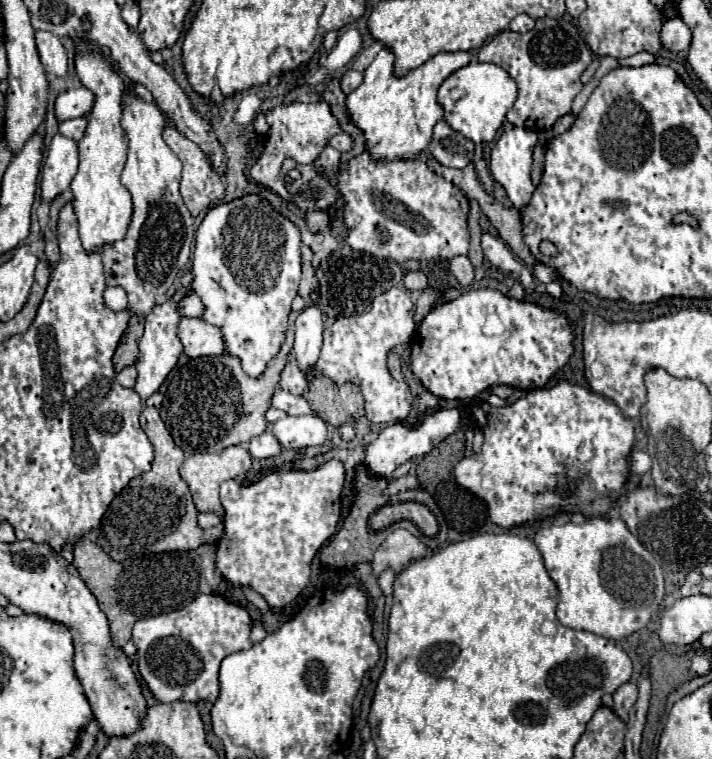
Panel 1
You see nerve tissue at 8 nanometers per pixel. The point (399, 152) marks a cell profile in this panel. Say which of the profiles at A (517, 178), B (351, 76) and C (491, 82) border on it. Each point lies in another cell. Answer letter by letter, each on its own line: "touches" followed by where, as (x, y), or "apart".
A: apart
B: touches (357, 86)
C: touches (443, 81)

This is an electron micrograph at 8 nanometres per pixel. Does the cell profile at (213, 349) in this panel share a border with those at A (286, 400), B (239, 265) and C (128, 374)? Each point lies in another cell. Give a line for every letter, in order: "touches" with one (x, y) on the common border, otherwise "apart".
A: apart
B: touches (215, 327)
C: apart

